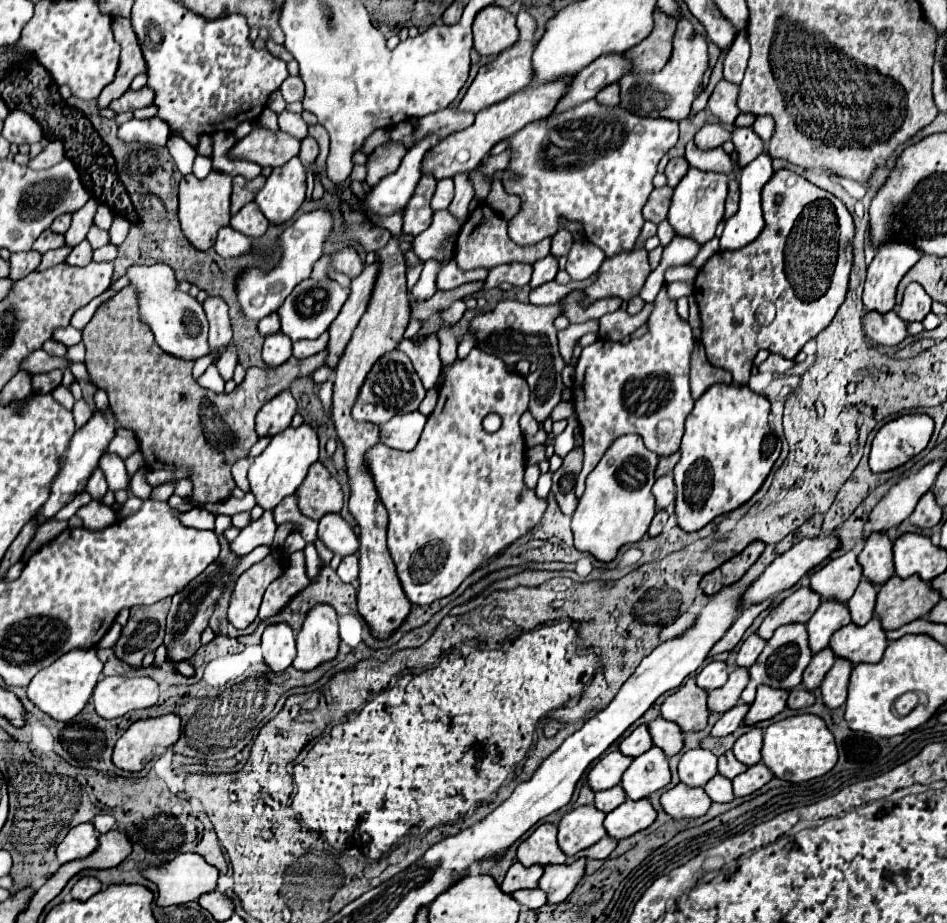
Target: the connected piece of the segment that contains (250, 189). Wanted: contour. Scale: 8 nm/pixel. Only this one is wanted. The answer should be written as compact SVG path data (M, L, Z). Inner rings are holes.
M236 176L232 180L232 208L230 212L236 214L240 212L242 206L246 206L248 202L252 202L256 198L256 194L260 192L260 188L264 186L264 176L258 176L254 180L244 180L242 176Z

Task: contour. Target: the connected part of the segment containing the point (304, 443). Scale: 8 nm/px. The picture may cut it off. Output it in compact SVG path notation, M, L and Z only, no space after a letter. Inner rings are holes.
M302 424L300 428L286 428L284 432L276 434L248 470L250 492L256 496L256 504L262 510L276 508L286 496L296 492L296 488L306 478L308 468L316 460L318 460L318 436L308 424Z

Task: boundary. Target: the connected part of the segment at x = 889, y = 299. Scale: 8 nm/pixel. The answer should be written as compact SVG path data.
M892 242L876 252L876 258L868 266L868 276L864 284L864 310L886 314L894 308L896 288L902 276L920 260L920 252L916 248L908 248L908 244Z

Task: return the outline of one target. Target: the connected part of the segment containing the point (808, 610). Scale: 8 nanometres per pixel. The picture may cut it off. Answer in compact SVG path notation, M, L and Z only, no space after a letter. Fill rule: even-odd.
M800 588L794 594L790 594L784 602L780 602L766 616L766 620L760 624L756 634L762 640L770 640L774 630L784 624L794 624L794 622L806 624L818 606L820 606L820 600L816 600L816 596L812 596L812 592L808 592L808 588Z

